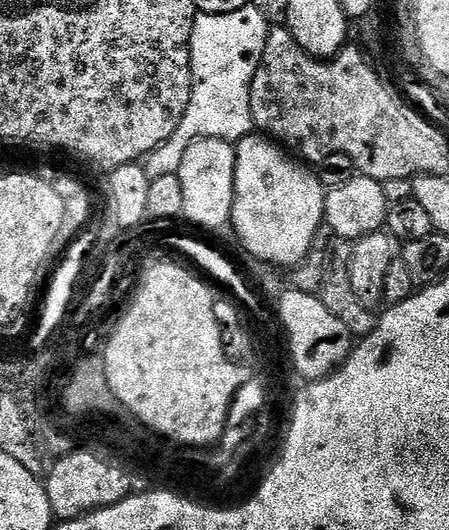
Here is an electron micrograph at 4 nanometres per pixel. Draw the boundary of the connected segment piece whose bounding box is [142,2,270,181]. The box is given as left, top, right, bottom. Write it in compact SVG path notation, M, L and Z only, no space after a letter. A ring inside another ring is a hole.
M249 2L245 8L230 14L197 15L190 38L190 58L192 59L192 93L190 106L178 130L162 142L143 161L143 167L151 181L166 175L179 173L182 154L195 140L218 138L238 142L253 131L250 110L250 86L254 74L262 62L266 50L266 38L270 31L270 20Z

